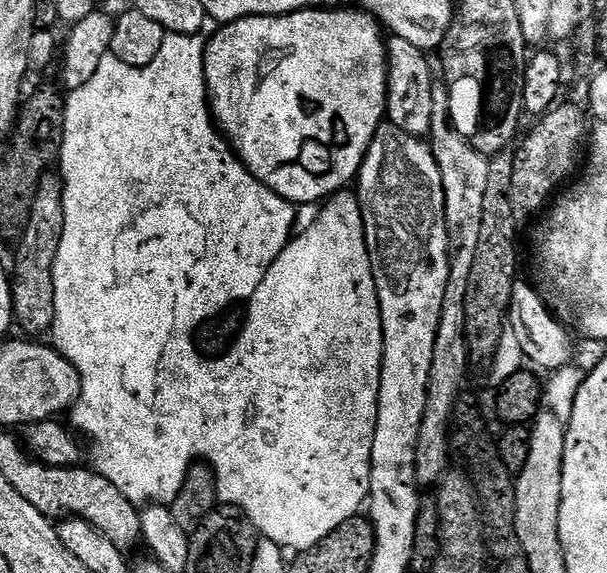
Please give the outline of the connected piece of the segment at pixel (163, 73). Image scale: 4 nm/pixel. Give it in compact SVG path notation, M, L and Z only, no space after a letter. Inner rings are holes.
M208 17L199 34L168 33L164 37L164 45L160 45L160 53L156 53L156 61L147 67L124 65L124 61L108 54L104 61L100 61L100 69L96 69L88 85L69 92L64 121L66 132L60 156L64 233L60 237L60 249L54 262L56 317L52 343L74 366L76 373L80 373L82 382L80 397L68 415L68 419L71 419L69 422L75 432L94 442L92 469L108 477L108 481L112 481L112 485L116 485L116 489L128 497L128 501L135 505L173 504L191 466L205 461L214 471L214 480L218 482L217 498L226 502L223 504L241 511L254 524L261 538L271 539L283 549L291 547L294 553L301 553L324 541L324 537L340 529L344 521L355 518L361 512L358 511L361 507L363 510L370 494L370 462L384 353L380 301L357 194L343 189L330 196L321 204L322 212L315 217L314 224L307 231L300 232L290 243L290 234L294 231L295 204L252 177L230 146L230 140L215 123L210 97L206 93L204 57L207 37L215 35L219 26L215 19ZM241 299L250 299L250 316L245 316L241 339L228 354L201 359L194 348L194 330L205 319L213 320L221 316L229 303L238 303Z

